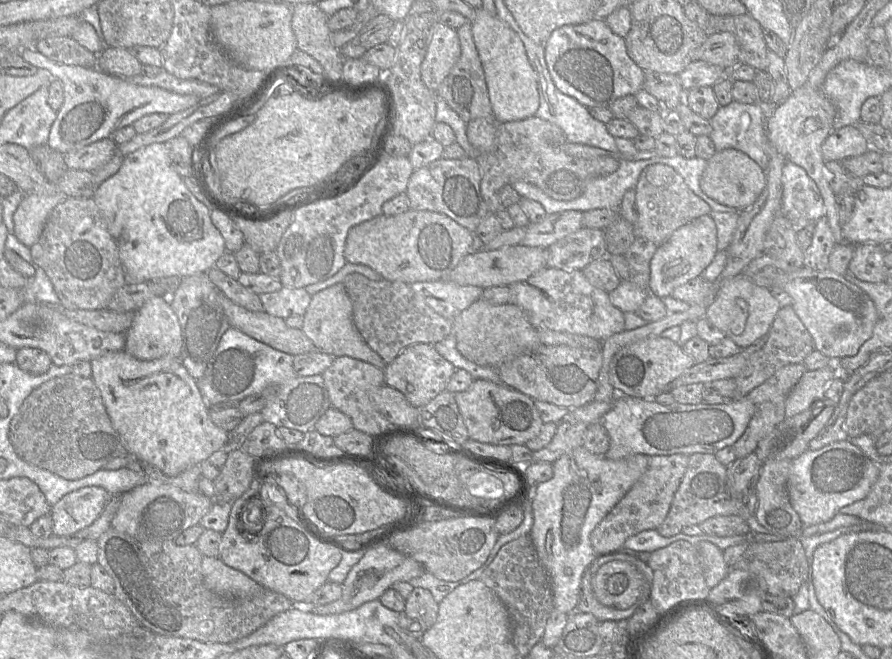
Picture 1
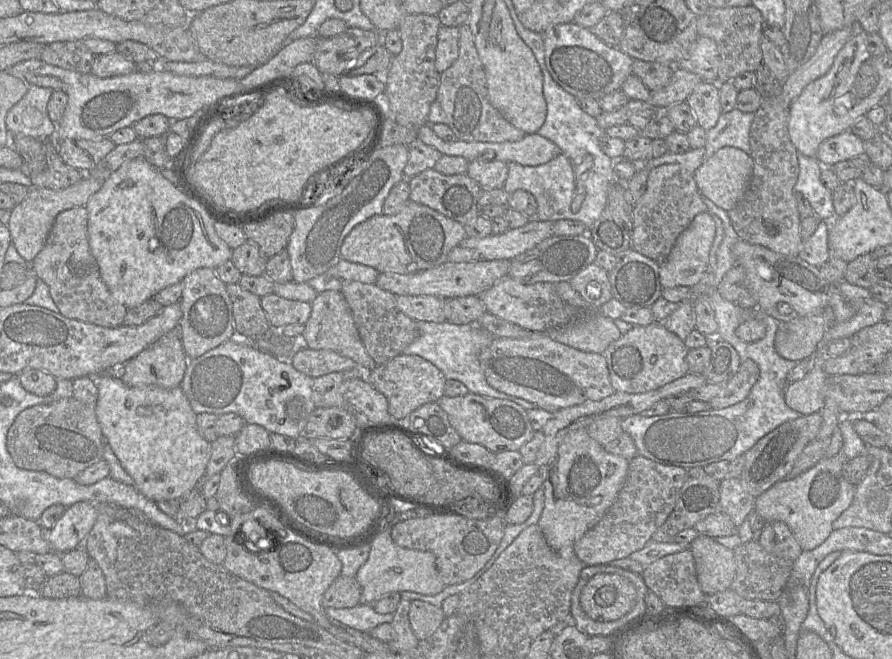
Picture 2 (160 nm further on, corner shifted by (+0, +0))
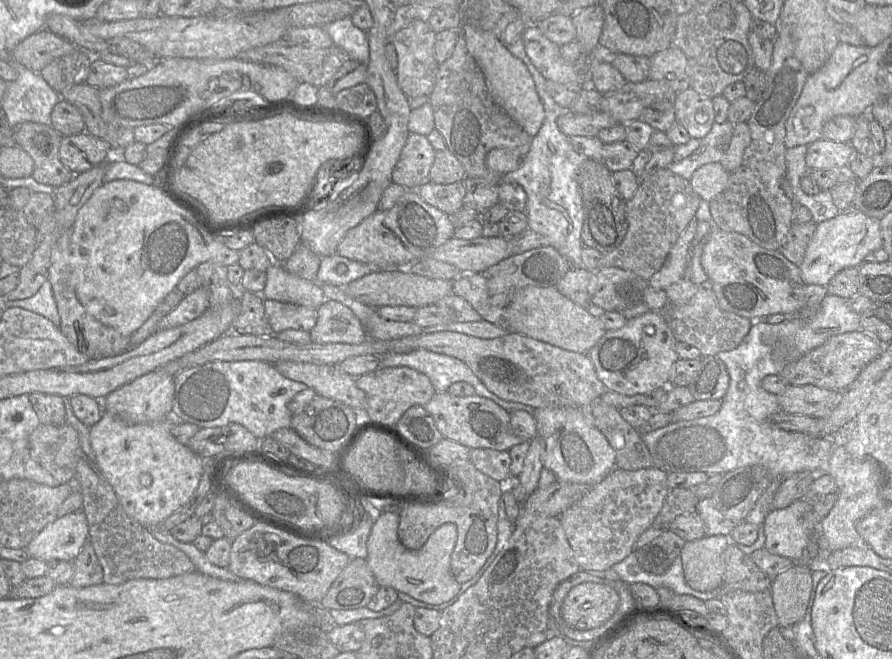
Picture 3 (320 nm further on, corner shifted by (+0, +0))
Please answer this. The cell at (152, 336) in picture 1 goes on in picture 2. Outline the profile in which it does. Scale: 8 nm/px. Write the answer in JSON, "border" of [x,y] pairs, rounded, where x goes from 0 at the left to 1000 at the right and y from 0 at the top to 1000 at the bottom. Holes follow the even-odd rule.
{"border":[[[201,492],[198,498],[186,505],[166,528],[133,555],[132,564],[139,583],[146,587],[176,586],[184,590],[202,587],[210,557],[203,514],[201,511]]]}

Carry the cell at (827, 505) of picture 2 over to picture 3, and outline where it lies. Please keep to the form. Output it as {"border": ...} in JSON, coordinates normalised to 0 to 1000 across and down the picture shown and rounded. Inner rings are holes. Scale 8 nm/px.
{"border":[[[902,756],[878,772],[864,772],[854,797],[859,812],[857,832],[865,841],[896,850],[906,824],[901,786],[908,774],[909,766]]]}

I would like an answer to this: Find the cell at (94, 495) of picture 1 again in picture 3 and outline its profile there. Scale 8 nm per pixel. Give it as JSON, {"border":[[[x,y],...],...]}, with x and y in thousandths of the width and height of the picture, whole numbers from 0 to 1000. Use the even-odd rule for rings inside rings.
{"border":[[[92,772],[53,795],[28,833],[35,847],[83,853],[99,819],[99,791]]]}

